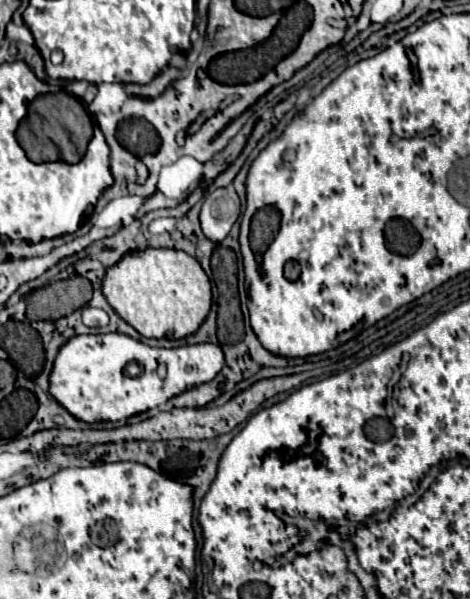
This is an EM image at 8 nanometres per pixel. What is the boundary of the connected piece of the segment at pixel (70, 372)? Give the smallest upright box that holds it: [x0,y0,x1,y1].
[51,333,225,421]

